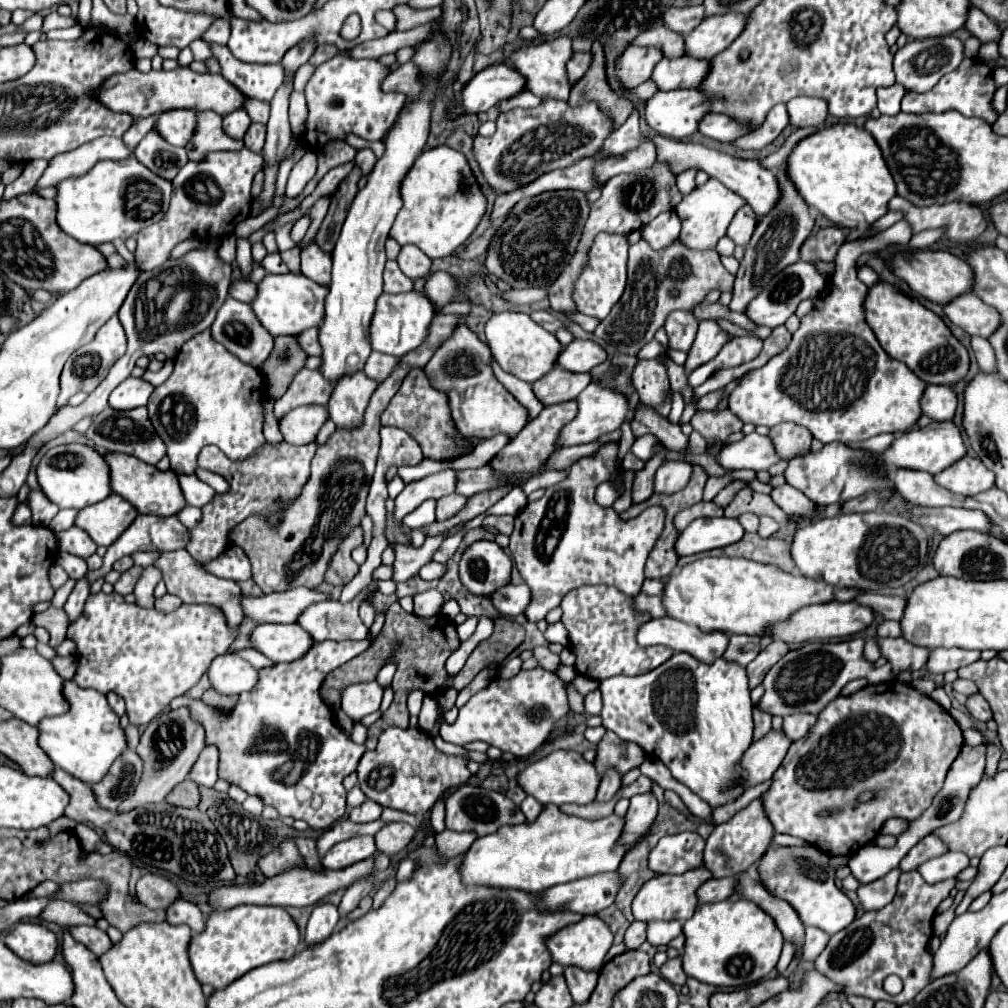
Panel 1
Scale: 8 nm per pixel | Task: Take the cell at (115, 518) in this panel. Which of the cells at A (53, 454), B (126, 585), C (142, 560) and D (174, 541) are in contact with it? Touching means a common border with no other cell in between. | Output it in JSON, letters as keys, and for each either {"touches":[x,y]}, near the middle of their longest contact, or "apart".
{"A":{"touches":[96,503]},"B":"apart","C":"apart","D":{"touches":[124,531]}}

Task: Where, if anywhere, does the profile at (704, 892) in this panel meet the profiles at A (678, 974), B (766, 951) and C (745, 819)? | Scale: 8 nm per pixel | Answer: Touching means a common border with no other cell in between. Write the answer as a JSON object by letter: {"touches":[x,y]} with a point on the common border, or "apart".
{"A":"apart","B":{"touches":[712,902]},"C":{"touches":[724,877]}}

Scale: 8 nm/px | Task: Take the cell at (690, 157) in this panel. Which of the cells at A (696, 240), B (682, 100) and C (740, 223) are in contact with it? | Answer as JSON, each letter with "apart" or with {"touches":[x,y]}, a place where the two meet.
{"A":{"touches":[730,189]},"B":{"touches":[667,136]},"C":{"touches":[753,210]}}

